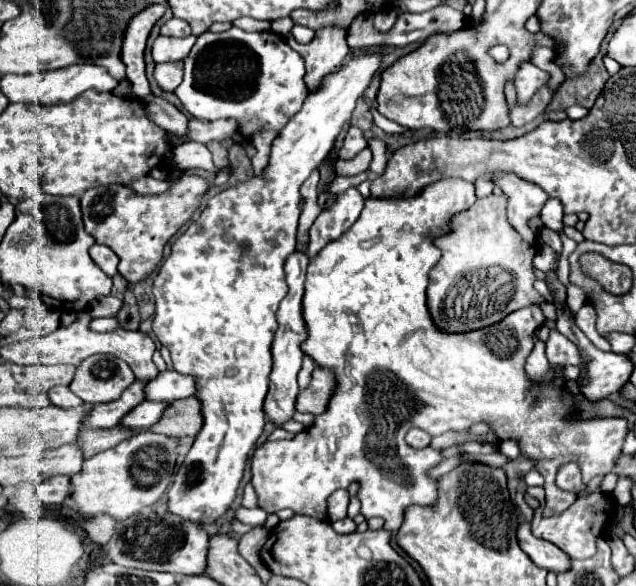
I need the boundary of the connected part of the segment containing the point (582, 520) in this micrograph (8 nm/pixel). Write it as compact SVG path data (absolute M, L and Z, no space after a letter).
M528 487L528 493L534 495L540 502L540 507L534 511L534 519L532 519L532 533L536 537L554 543L572 559L588 559L596 553L596 541L598 541L598 537L604 537L608 533L608 527L612 523L614 511L616 511L612 495L604 493L598 487L596 491L578 497L576 503L572 507L568 507L564 513L554 515L554 517L542 517L542 509L545 505L544 489L542 487Z

